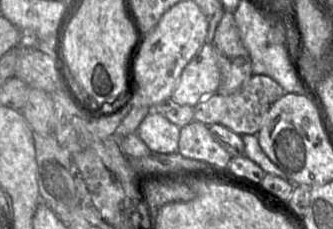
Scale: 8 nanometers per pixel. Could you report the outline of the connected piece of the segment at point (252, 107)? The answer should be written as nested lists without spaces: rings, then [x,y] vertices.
[[[253,74],[238,92],[224,96],[218,93],[207,96],[194,107],[194,120],[206,125],[221,124],[239,135],[257,135],[270,106],[285,94],[271,77]]]

